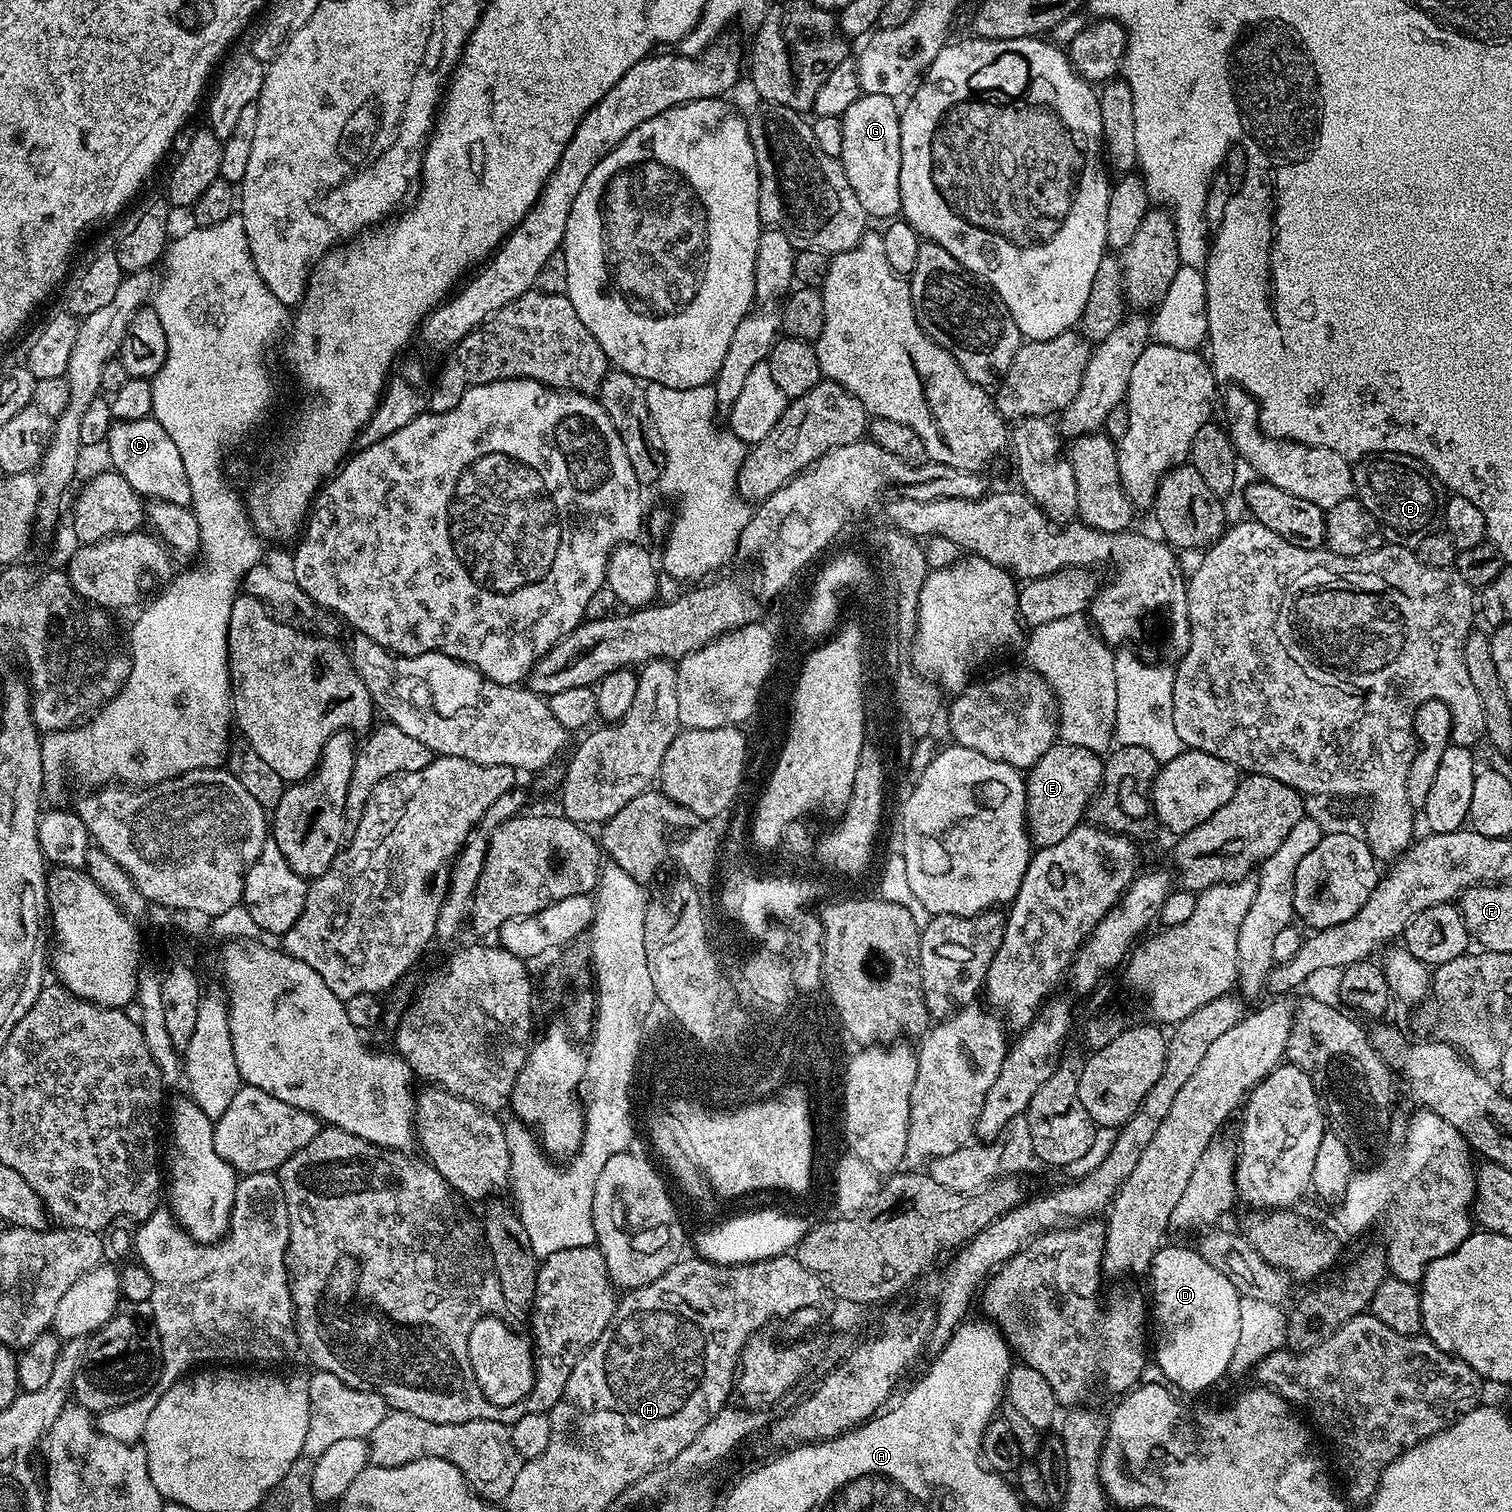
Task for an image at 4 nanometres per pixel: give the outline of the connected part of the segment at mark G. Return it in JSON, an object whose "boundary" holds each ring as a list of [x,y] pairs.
{"boundary":[[[861,94],[854,102],[850,102],[850,106],[846,106],[843,116],[839,117],[842,134],[841,154],[838,157],[840,165],[844,168],[846,174],[846,182],[850,182],[850,190],[854,190],[854,194],[858,198],[858,202],[862,202],[862,210],[865,217],[872,218],[877,216],[880,222],[887,221],[889,218],[895,217],[900,212],[900,114],[901,109],[896,108],[897,101],[886,94]]]}

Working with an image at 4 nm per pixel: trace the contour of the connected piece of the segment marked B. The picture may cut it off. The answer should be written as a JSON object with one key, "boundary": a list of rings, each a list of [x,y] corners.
{"boundary":[[[1368,454],[1357,460],[1360,461],[1355,461],[1352,469],[1355,499],[1360,500],[1362,506],[1370,510],[1370,514],[1374,514],[1374,518],[1387,533],[1387,543],[1414,546],[1441,523],[1442,485],[1433,477],[1431,468],[1426,467],[1422,461],[1416,460],[1411,454]]]}

